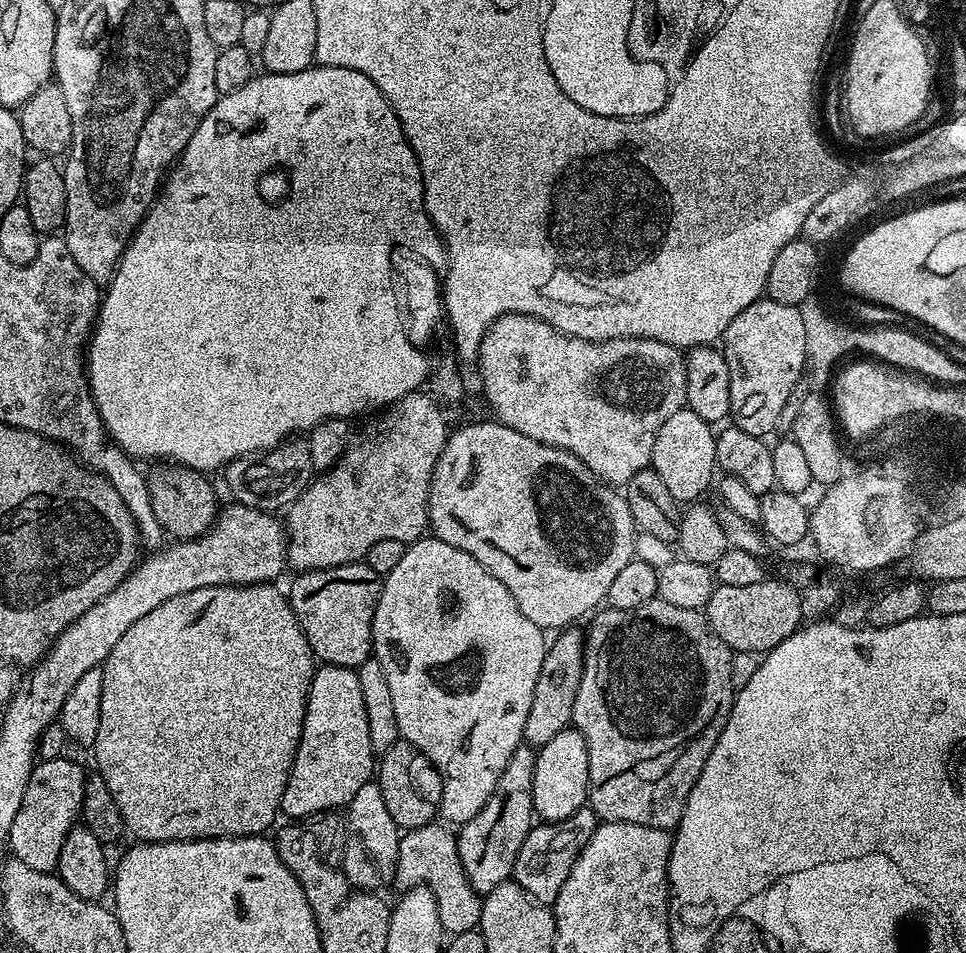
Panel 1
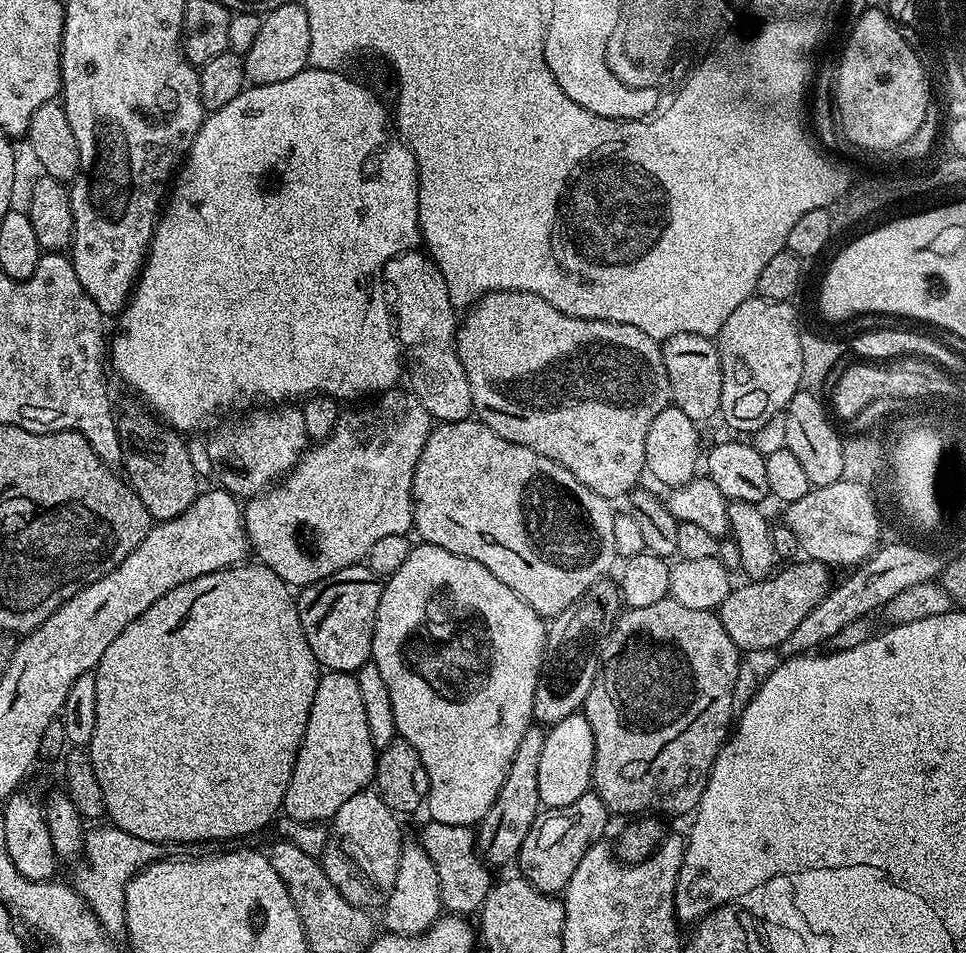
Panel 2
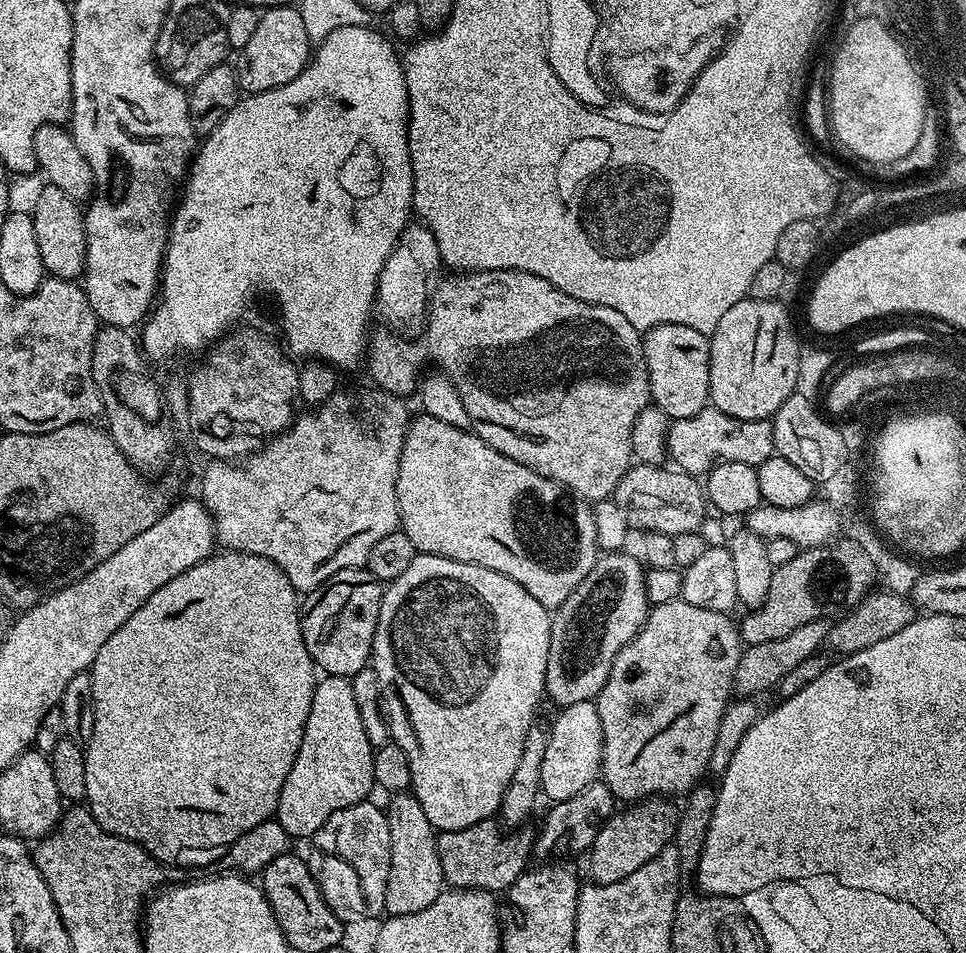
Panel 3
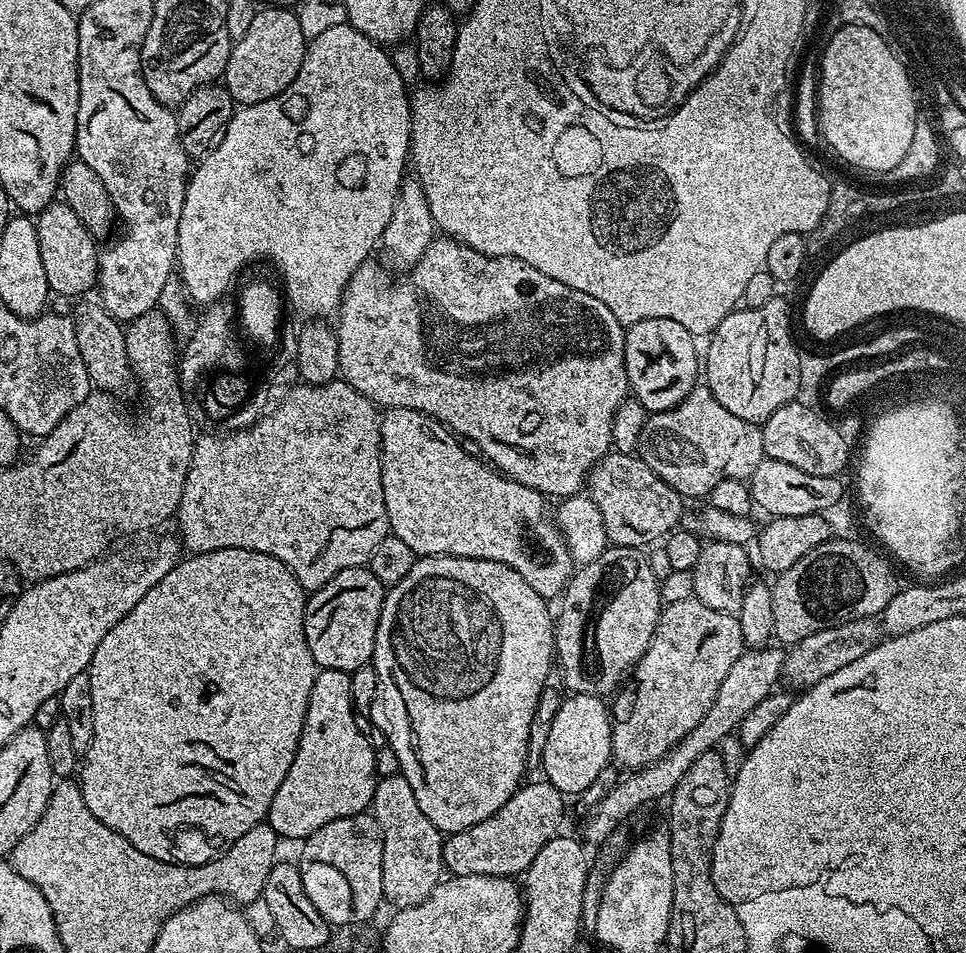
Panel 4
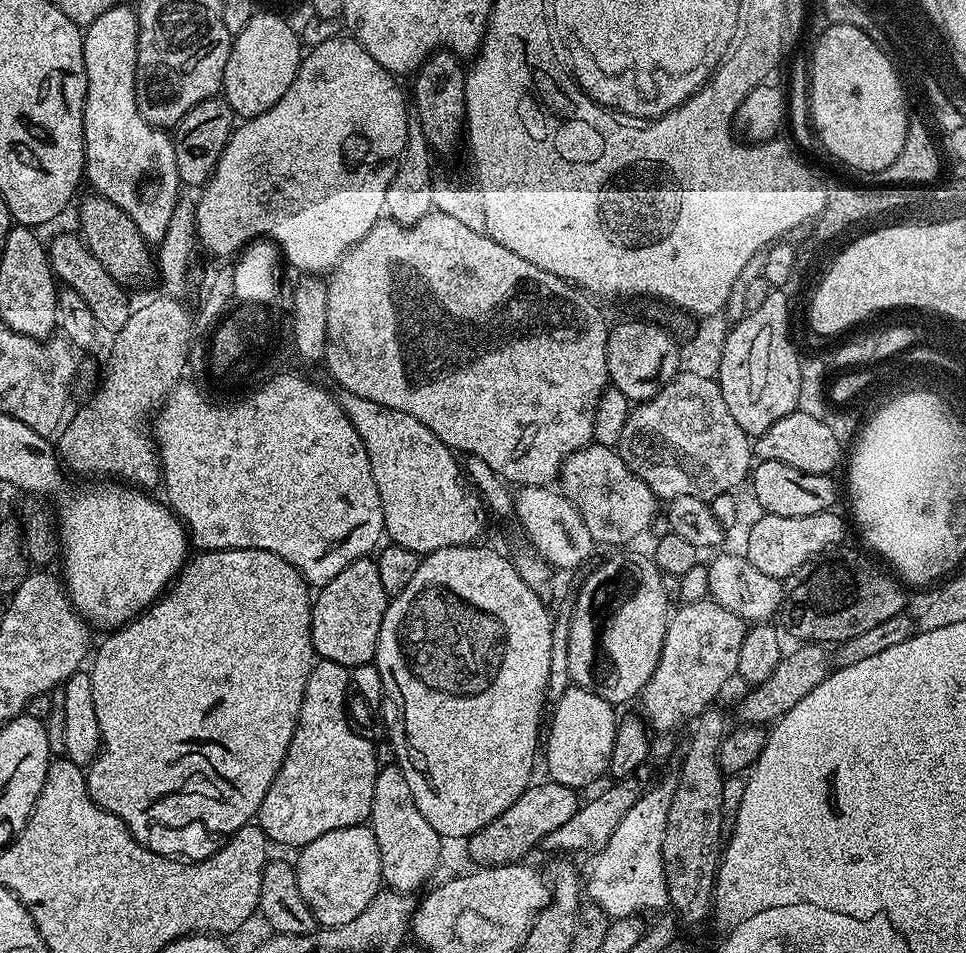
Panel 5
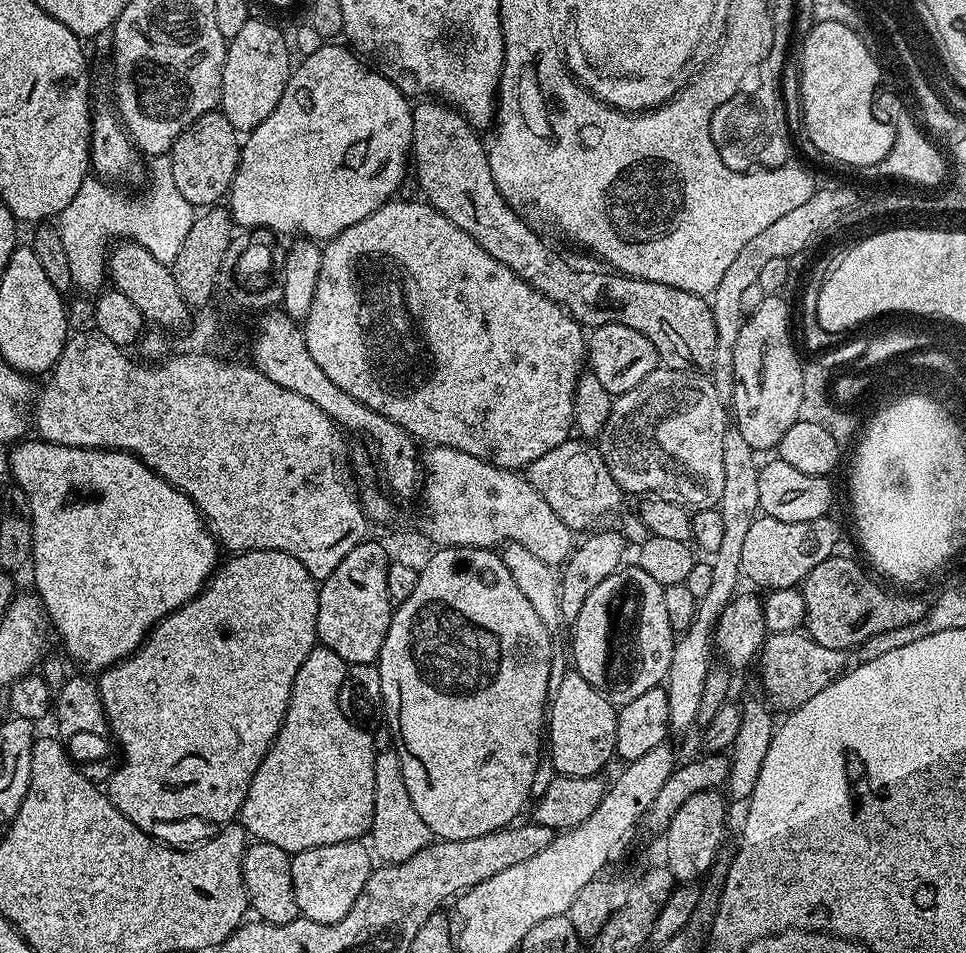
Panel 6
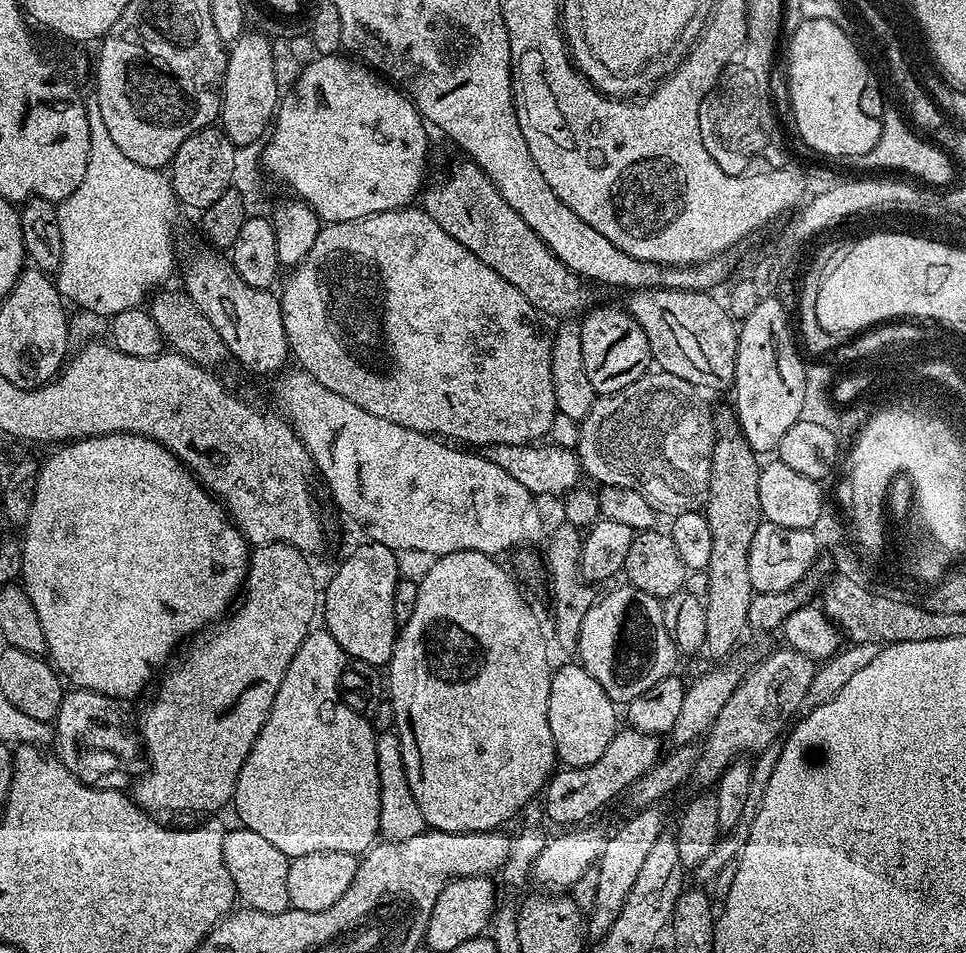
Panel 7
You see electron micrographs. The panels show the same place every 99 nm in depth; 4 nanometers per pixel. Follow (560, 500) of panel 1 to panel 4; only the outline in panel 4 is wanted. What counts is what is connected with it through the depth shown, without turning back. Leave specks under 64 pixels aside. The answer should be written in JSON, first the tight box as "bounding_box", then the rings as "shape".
{"bounding_box":[381,408,574,597],"shape":[[[390,408],[381,415],[382,494],[391,535],[402,538],[420,558],[461,556],[502,562],[510,570],[518,570],[538,595],[559,597],[572,578],[574,561],[550,511],[549,501],[538,490],[522,486],[522,482],[496,471],[479,455],[471,456],[463,446],[443,424],[418,410]]]}

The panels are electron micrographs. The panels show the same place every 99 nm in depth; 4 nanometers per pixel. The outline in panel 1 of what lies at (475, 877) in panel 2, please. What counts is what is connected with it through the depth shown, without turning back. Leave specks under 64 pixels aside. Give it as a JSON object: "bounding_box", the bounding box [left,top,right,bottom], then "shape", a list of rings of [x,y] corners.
{"bounding_box":[395,822,482,936],"shape":[[[433,822],[407,829],[401,835],[398,846],[395,883],[401,884],[401,889],[404,890],[425,884],[438,902],[438,918],[442,918],[445,933],[457,936],[473,931],[479,925],[482,896],[472,889],[467,874],[462,870],[456,849],[456,836],[451,827]]]}

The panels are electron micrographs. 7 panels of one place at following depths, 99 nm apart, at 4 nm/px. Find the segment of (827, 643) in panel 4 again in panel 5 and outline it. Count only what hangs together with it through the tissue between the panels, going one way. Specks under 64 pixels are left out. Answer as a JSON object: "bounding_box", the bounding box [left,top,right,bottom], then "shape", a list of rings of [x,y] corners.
{"bounding_box":[736,642,830,726],"shape":[[[804,642],[792,653],[790,651],[780,657],[780,661],[773,670],[772,676],[766,678],[761,684],[755,685],[750,692],[744,696],[744,701],[736,708],[737,721],[740,724],[759,724],[761,726],[771,725],[773,722],[786,715],[814,686],[818,686],[828,677],[830,671],[830,652],[820,642]]]}

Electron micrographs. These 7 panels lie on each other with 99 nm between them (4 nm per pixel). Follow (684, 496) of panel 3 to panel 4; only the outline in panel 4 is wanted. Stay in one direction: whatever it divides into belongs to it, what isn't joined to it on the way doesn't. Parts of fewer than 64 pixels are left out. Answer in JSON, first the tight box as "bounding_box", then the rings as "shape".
{"bounding_box":[586,450,684,549],"shape":[[[612,450],[603,456],[588,474],[586,492],[594,506],[602,510],[609,545],[618,548],[639,549],[640,544],[663,541],[679,525],[676,523],[684,512],[680,493],[662,482],[639,455],[630,452]]]}

